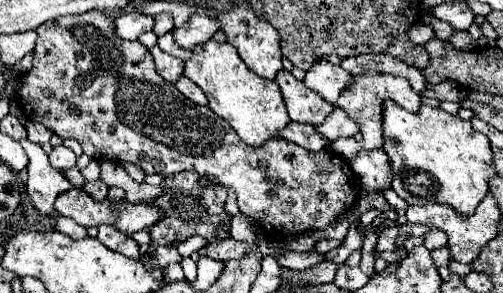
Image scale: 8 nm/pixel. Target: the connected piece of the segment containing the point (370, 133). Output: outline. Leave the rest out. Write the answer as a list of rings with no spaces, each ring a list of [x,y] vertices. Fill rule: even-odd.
[[[363,71],[363,75],[353,75],[349,87],[341,93],[337,107],[343,109],[347,113],[349,119],[353,119],[359,125],[359,133],[363,135],[363,141],[357,142],[354,138],[339,138],[331,143],[332,150],[345,160],[352,159],[361,149],[382,148],[382,115],[381,103],[385,99],[393,99],[395,103],[399,103],[403,109],[407,109],[409,113],[417,113],[419,105],[421,105],[421,95],[417,95],[411,87],[407,79],[395,77],[395,75],[387,75],[387,73],[377,73],[377,71]]]

